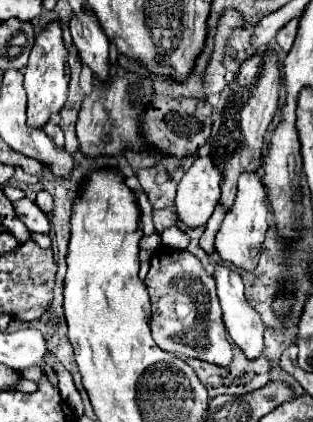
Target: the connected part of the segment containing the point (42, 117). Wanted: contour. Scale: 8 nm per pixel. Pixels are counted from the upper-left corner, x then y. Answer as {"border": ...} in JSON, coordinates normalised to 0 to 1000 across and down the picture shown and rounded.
{"border":[[[182,52],[157,57],[118,90],[99,114],[93,152],[80,161],[80,218],[86,218],[86,299],[137,303],[163,270],[182,270],[214,237],[220,204],[220,156],[214,156],[214,114],[195,90],[195,66]]]}

